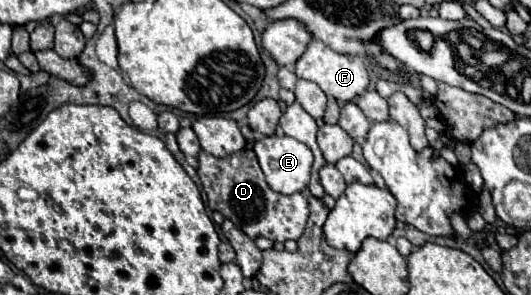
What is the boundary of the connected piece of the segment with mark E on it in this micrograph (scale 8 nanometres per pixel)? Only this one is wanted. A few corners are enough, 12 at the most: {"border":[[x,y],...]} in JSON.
{"border":[[289,136],[255,142],[259,166],[275,192],[307,188],[313,154]]}

